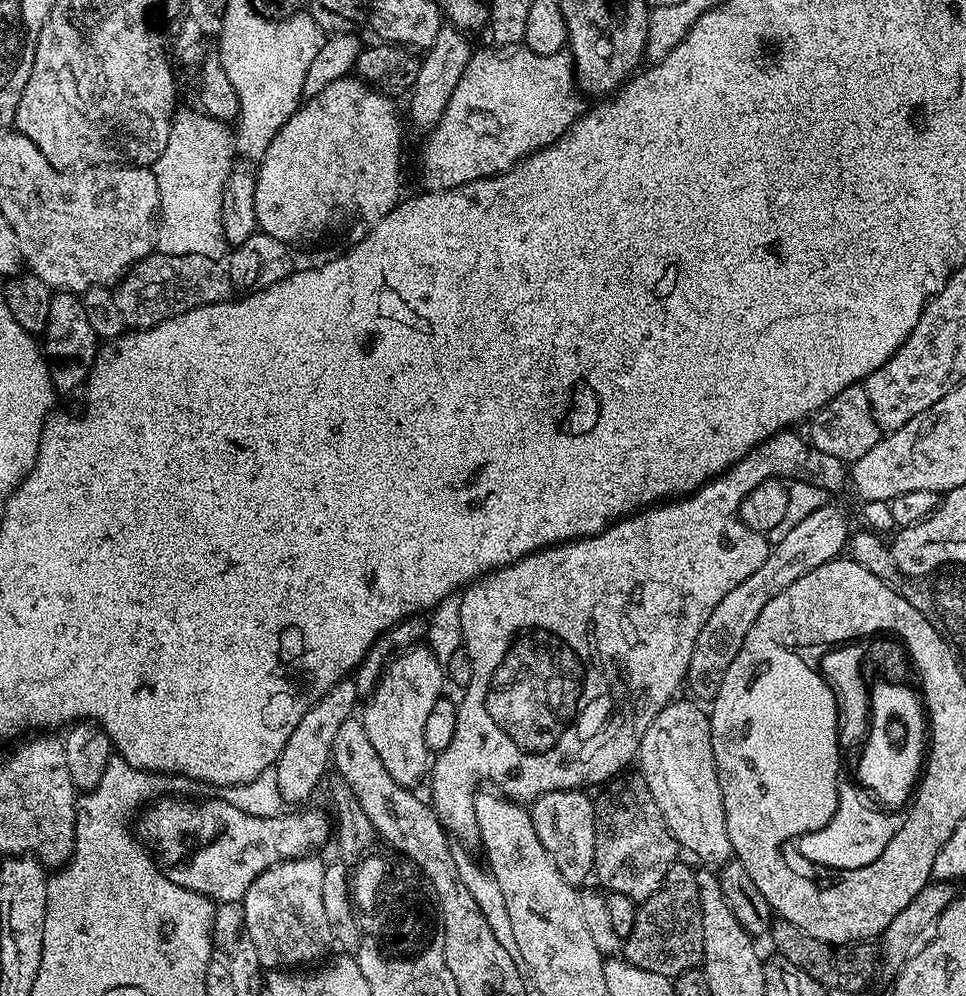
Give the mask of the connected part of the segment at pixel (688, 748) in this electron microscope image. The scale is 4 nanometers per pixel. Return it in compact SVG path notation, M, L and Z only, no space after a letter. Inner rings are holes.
M673 699L650 722L640 743L638 772L650 794L654 794L654 802L658 802L658 810L662 810L677 845L683 851L685 848L693 852L704 863L701 865L719 866L733 859L734 853L726 830L724 795L710 742L709 713L691 699L680 699Z

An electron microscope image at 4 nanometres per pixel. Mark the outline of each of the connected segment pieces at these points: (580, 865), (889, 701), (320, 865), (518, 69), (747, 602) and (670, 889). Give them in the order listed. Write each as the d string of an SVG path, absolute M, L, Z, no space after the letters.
M580 788L554 790L531 801L530 811L538 838L558 866L562 878L573 886L580 886L594 872L596 859L596 806L593 797Z
M880 688L880 692L876 692L876 728L873 729L872 744L866 751L864 768L856 776L861 787L878 794L885 807L900 808L911 799L916 768L925 752L921 733L925 710L921 697L908 696L904 689Z
M309 854L280 861L260 874L247 890L242 901L244 930L260 966L270 970L306 966L321 961L318 959L335 942L335 929L326 914L324 900L327 865L318 857Z
M480 50L473 51L470 62L462 74L462 78L458 78L458 86L454 86L454 94L450 94L450 102L446 102L446 110L442 110L442 118L438 118L435 126L425 135L428 137L425 138L424 145L420 148L420 176L424 179L423 187L427 191L441 192L442 190L457 188L466 182L484 180L488 176L501 176L504 172L509 172L525 156L553 144L576 121L576 117L581 115L582 107L580 108L579 104L579 98L581 99L581 97L578 95L576 69L571 55L564 50L552 53L549 56L539 56L537 53L529 50L521 51L514 53L513 56L499 56L496 52L480 52Z
M828 506L817 509L806 518L802 518L802 522L798 522L798 526L794 526L794 530L779 537L771 545L766 562L762 562L762 566L758 566L758 570L754 570L754 574L750 574L750 578L746 578L746 582L738 582L738 586L734 586L734 590L730 590L730 594L726 594L726 598L722 598L722 602L718 602L718 606L714 606L714 614L710 614L710 618L706 618L706 626L702 626L702 634L698 634L698 642L694 646L694 654L690 658L686 677L686 684L696 684L696 690L691 695L697 701L708 702L715 697L716 691L722 686L722 678L726 678L726 670L730 670L730 662L734 662L734 658L738 658L738 650L742 650L742 642L746 642L746 634L750 634L750 626L754 626L758 614L762 614L762 606L766 606L766 602L770 602L770 598L782 594L782 590L786 590L786 586L790 586L794 582L798 582L798 578L810 574L810 570L818 570L818 566L835 560L841 555L850 535L850 528L844 525L842 513L831 512L830 509L831 507Z
M683 862L670 866L664 884L636 909L636 922L622 944L623 959L642 970L675 978L701 967L704 958L702 906L696 872Z

